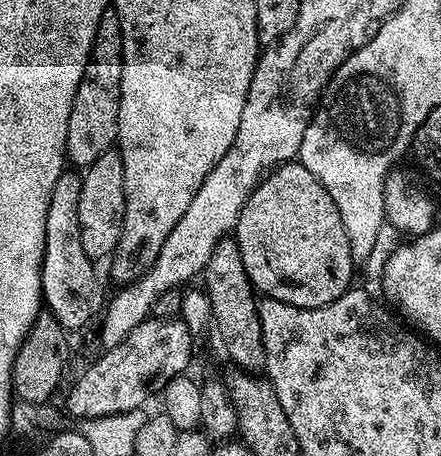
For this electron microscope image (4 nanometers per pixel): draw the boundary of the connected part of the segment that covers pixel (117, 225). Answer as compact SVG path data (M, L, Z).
M110 149L99 153L90 167L81 175L79 194L79 228L83 241L83 253L93 261L108 260L117 250L125 212L125 186L123 185L123 161L121 153Z

